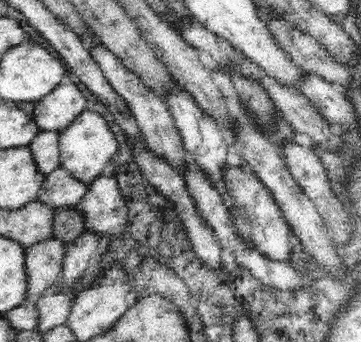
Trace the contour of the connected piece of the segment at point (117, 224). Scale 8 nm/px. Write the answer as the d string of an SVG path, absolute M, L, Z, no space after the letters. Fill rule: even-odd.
M100 175L94 179L78 208L84 213L85 231L93 231L100 238L111 235L111 241L122 239L129 209L116 178Z

